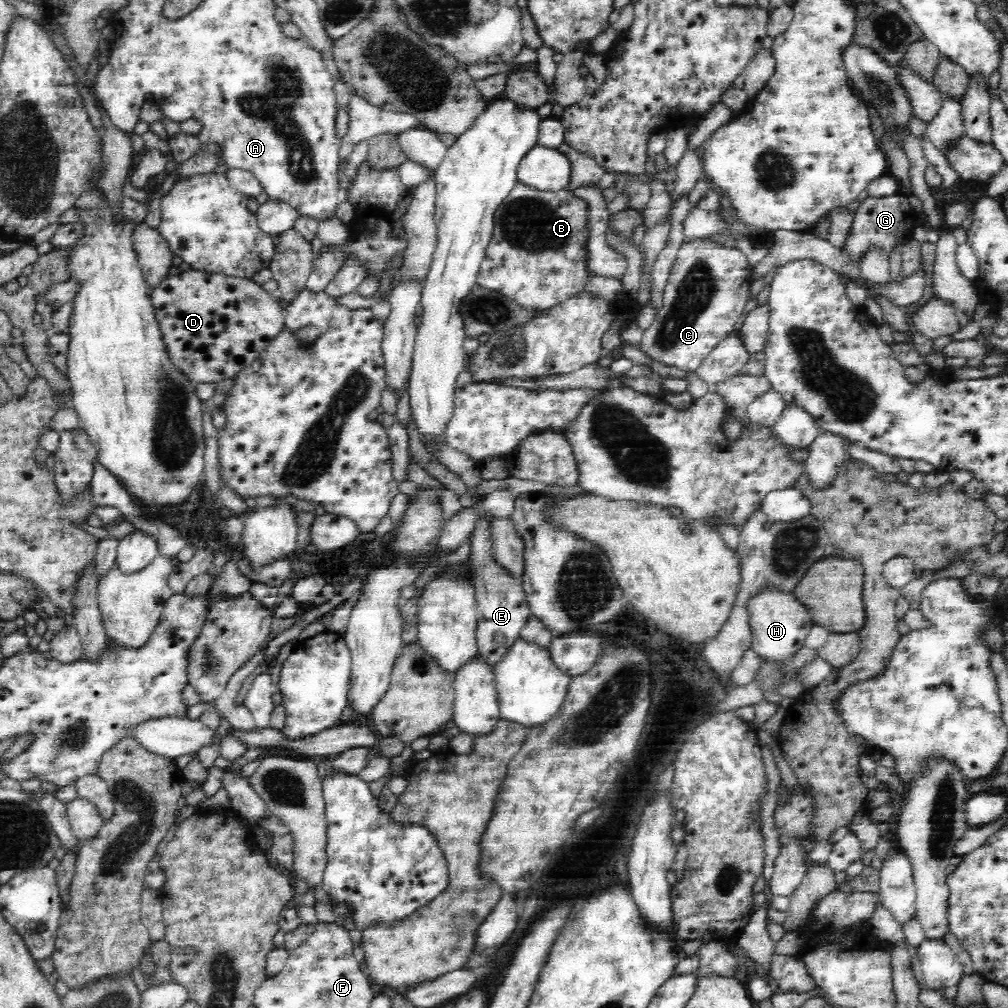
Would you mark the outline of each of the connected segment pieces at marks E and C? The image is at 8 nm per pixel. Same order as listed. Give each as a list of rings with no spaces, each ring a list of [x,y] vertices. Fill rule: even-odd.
[[[490,518],[478,520],[470,537],[470,567],[474,573],[477,629],[476,642],[479,660],[492,669],[508,654],[508,650],[520,639],[520,632],[531,615],[526,595],[521,583],[516,581],[502,568],[490,554],[490,539],[487,537],[487,524]]]
[[[712,237],[683,241],[666,282],[663,295],[663,308],[648,329],[644,331],[640,349],[652,360],[666,366],[676,366],[680,370],[697,372],[700,363],[716,349],[720,342],[726,341],[735,331],[734,325],[744,314],[746,303],[750,300],[752,266],[746,255],[735,246],[724,245]]]

